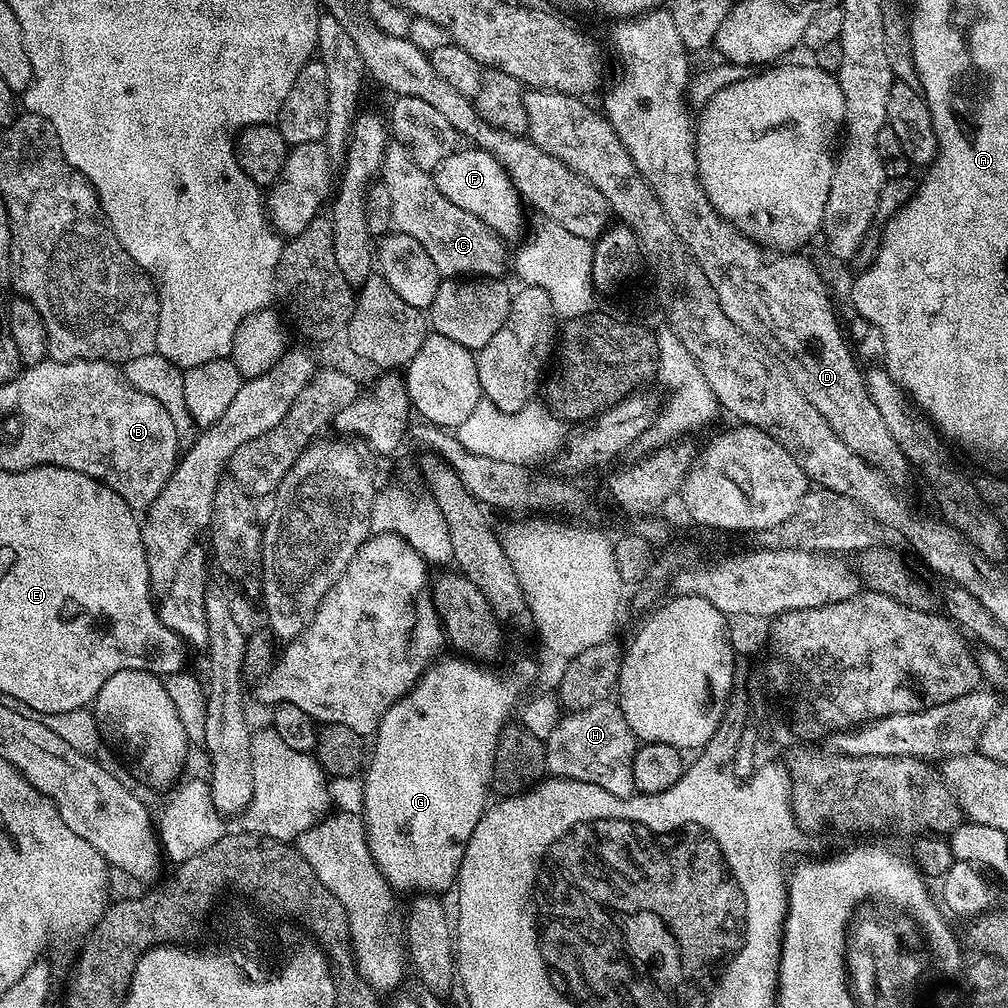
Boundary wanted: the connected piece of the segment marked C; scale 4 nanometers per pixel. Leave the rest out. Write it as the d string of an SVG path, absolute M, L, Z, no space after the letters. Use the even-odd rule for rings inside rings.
M392 142L389 143L388 148L384 152L384 166L382 169L382 180L383 183L388 185L388 189L390 190L390 198L392 199L392 219L395 222L395 225L402 229L405 232L412 233L413 236L416 237L416 240L420 245L427 250L430 254L430 258L434 262L434 266L436 269L440 271L441 277L444 278L500 278L505 274L504 267L509 267L510 264L510 252L508 256L508 252L504 247L506 247L505 241L501 236L498 235L494 230L490 230L490 226L486 226L482 221L478 218L474 218L474 214L466 214L466 210L462 210L462 206L454 206L454 202L450 202L450 198L446 198L440 191L438 190L438 186L436 185L435 175L431 171L423 168L422 166L416 164L414 157L409 152L407 145L401 142Z

